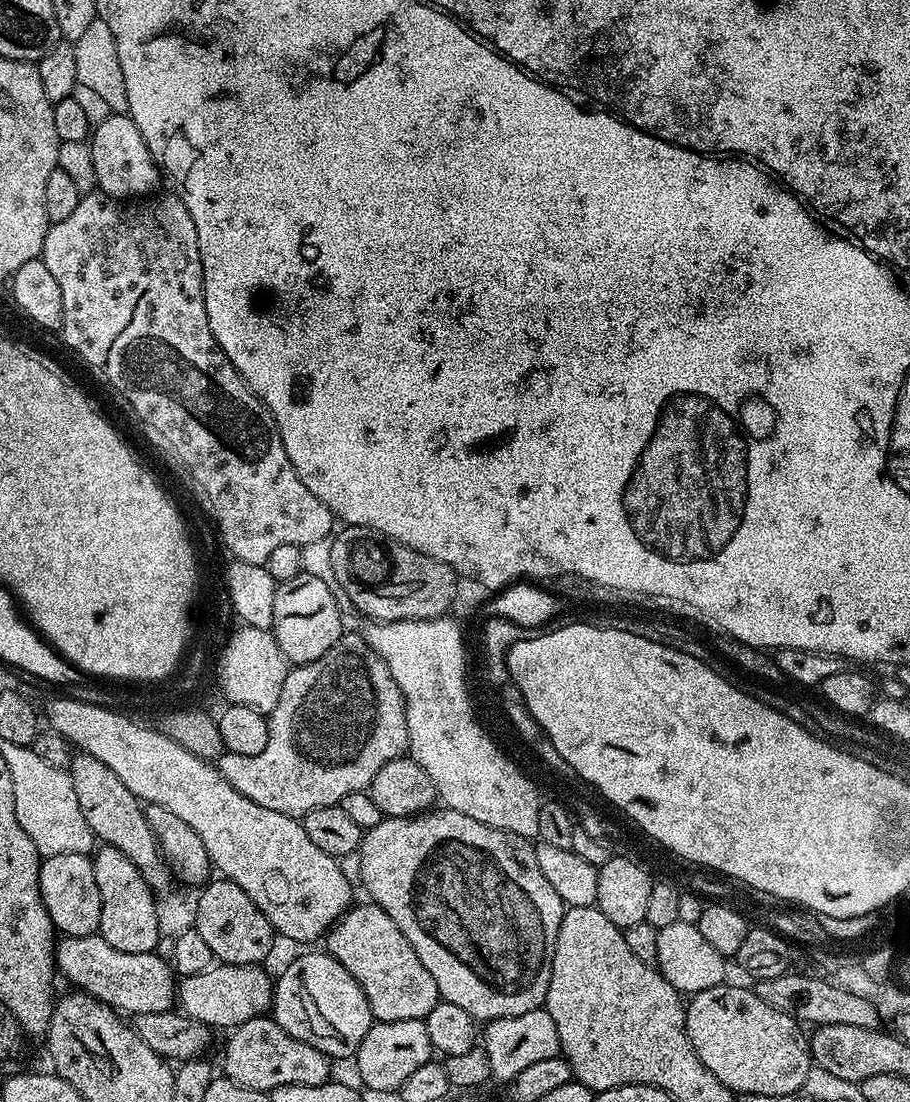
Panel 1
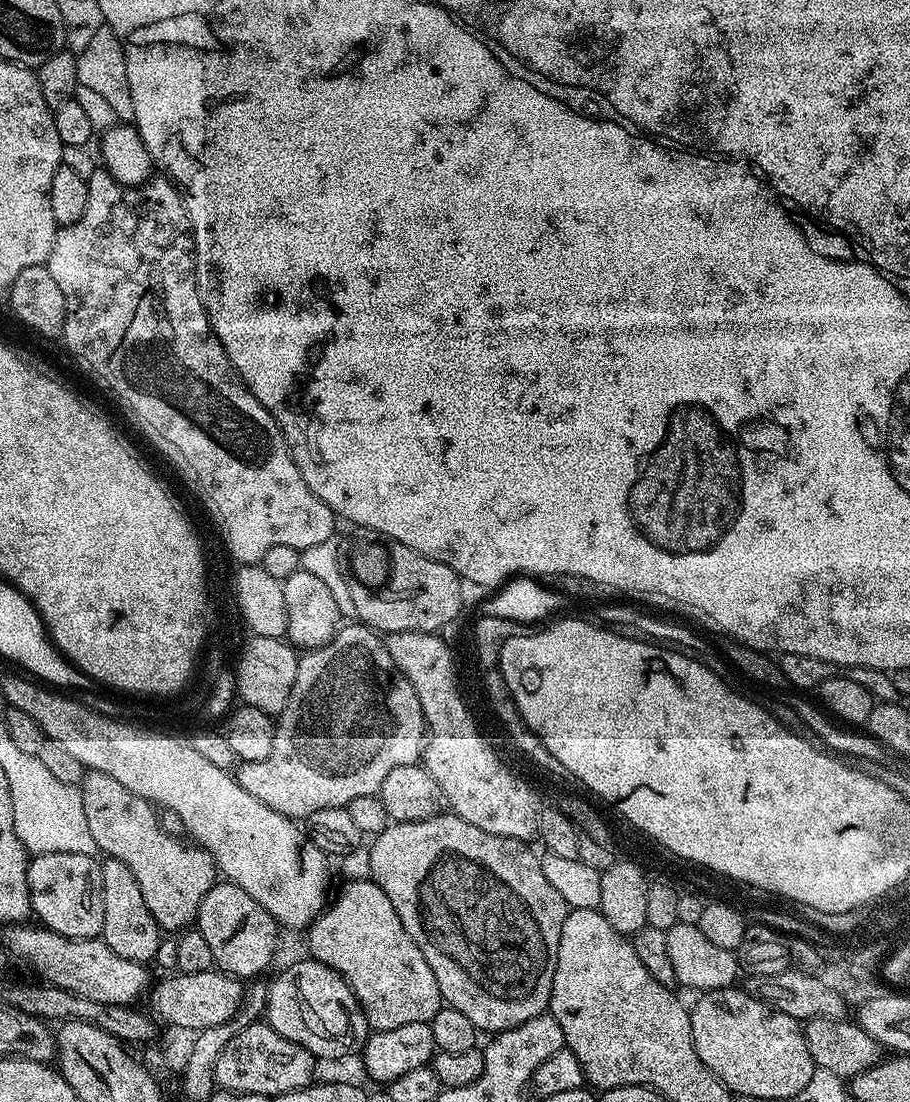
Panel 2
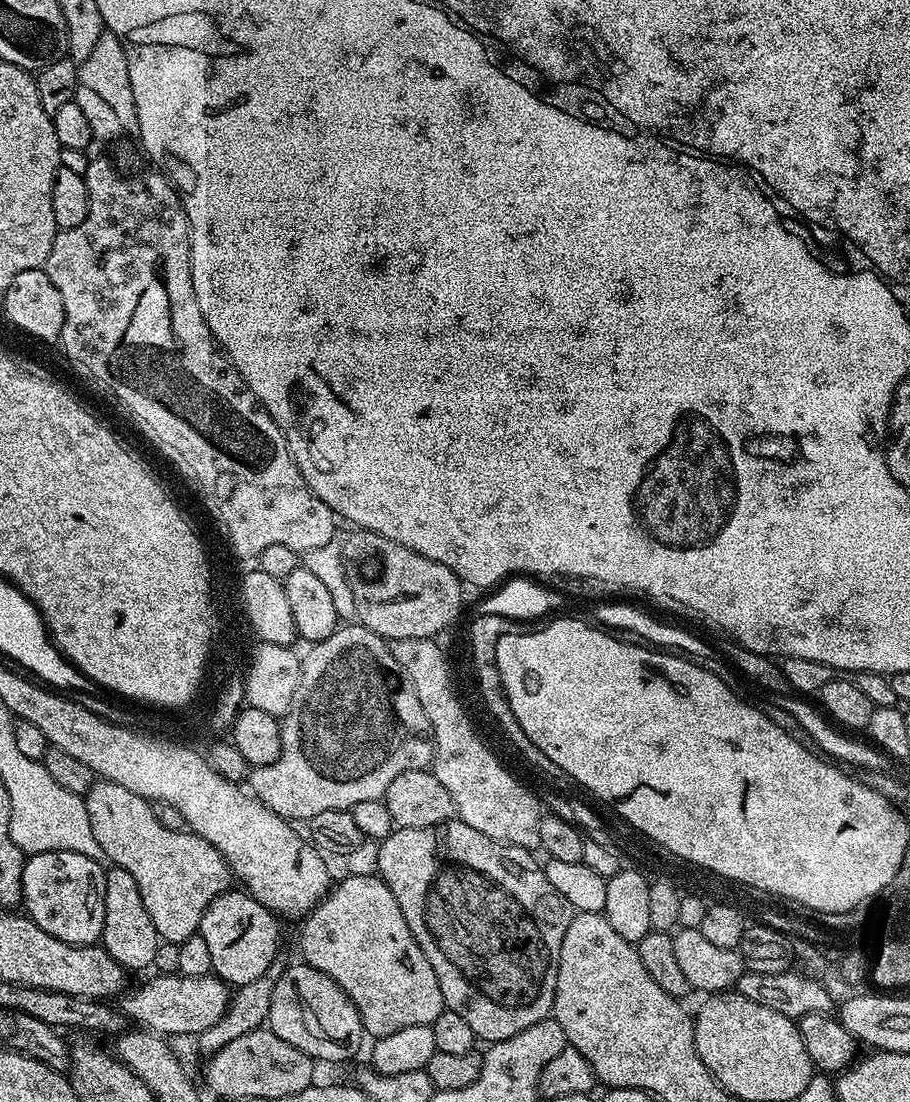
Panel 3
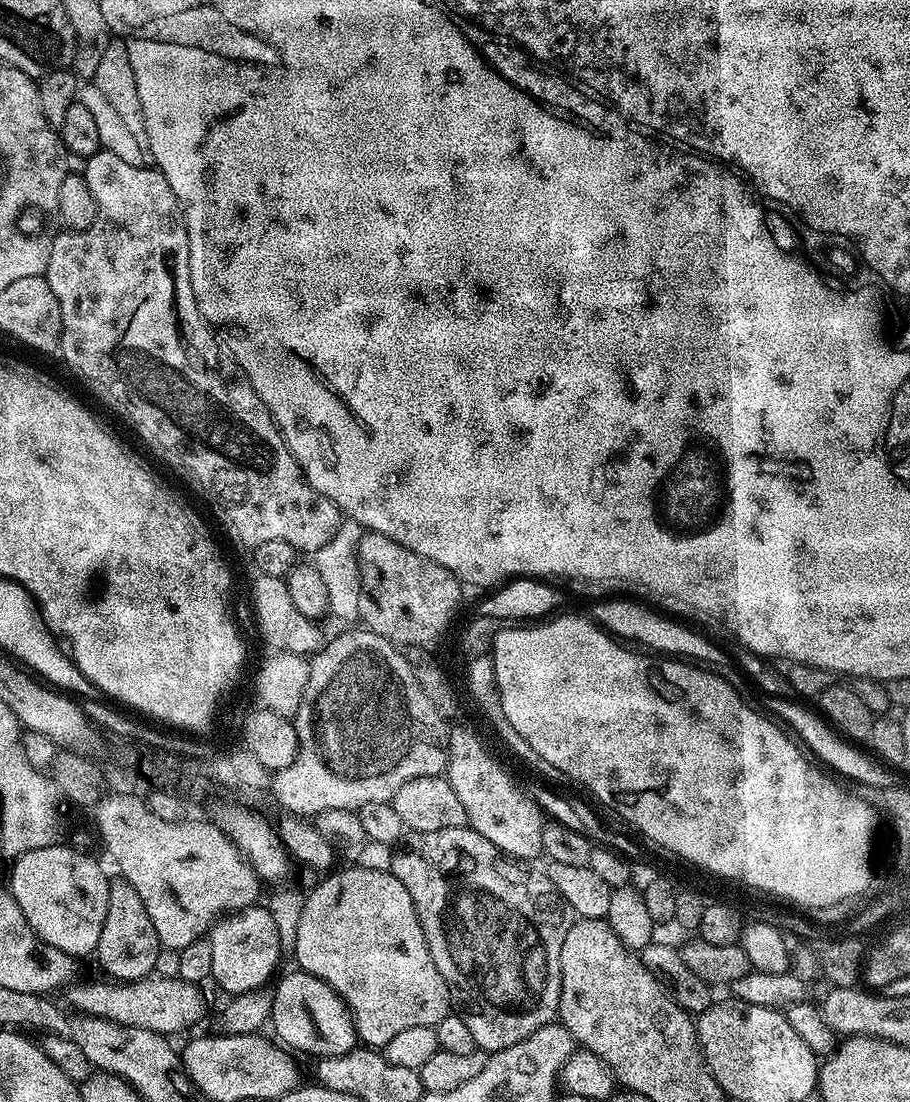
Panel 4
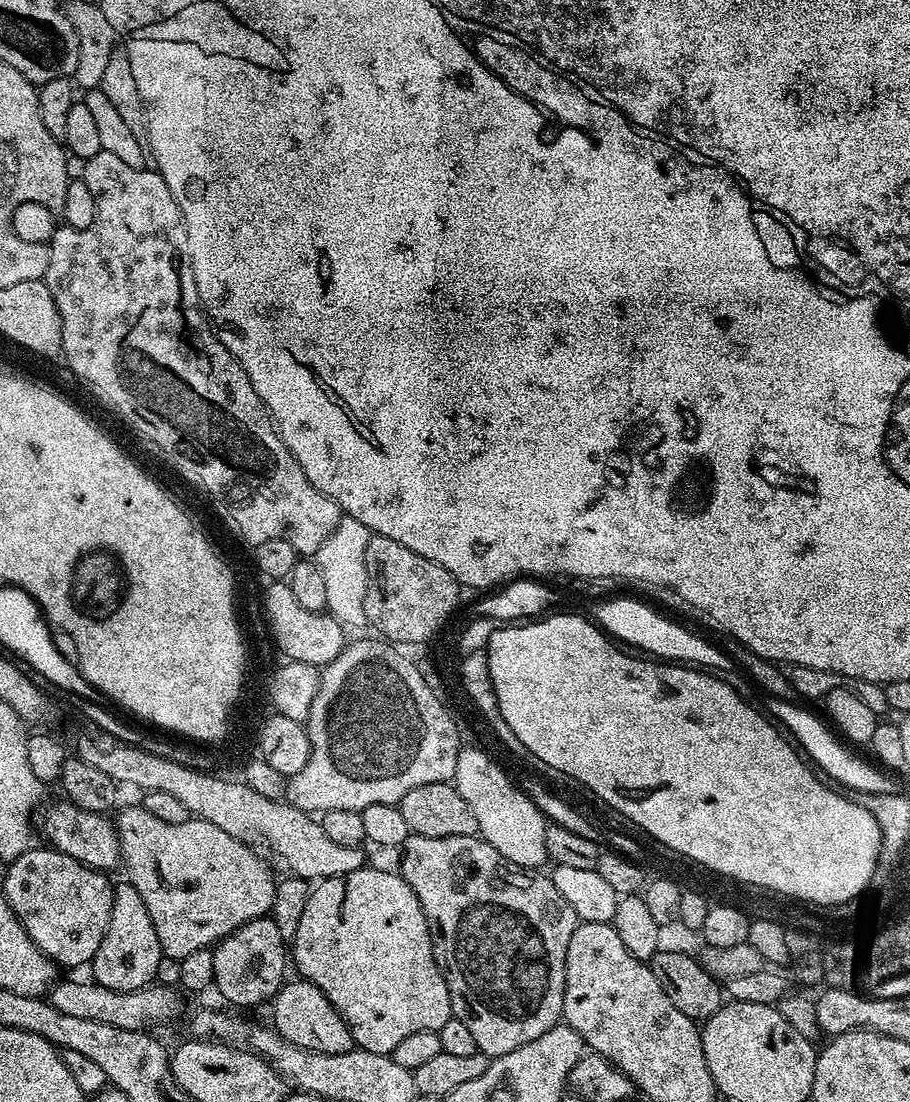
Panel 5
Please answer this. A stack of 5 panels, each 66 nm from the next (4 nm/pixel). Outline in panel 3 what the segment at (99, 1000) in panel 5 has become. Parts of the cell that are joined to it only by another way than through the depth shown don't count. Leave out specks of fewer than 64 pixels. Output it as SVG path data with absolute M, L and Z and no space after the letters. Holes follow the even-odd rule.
M156 974L153 980L141 988L127 993L128 1000L121 999L118 1007L129 1021L138 1023L147 1031L163 1034L165 1037L191 1036L204 1032L225 1014L230 999L229 985L213 974L202 978L190 978L179 974ZM124 1000L124 1001L123 1001Z

